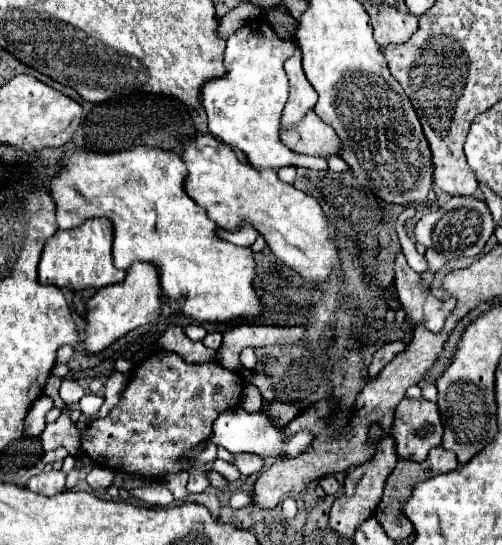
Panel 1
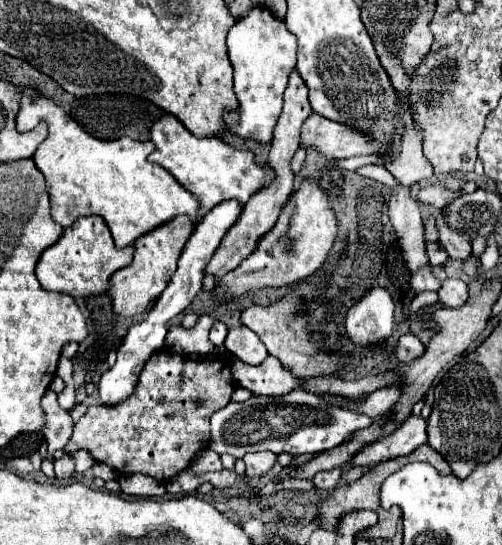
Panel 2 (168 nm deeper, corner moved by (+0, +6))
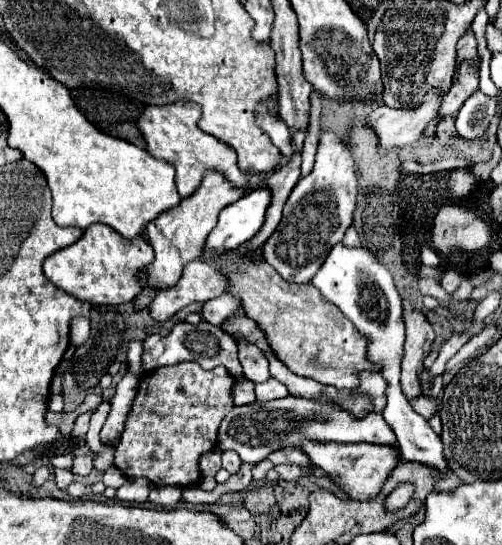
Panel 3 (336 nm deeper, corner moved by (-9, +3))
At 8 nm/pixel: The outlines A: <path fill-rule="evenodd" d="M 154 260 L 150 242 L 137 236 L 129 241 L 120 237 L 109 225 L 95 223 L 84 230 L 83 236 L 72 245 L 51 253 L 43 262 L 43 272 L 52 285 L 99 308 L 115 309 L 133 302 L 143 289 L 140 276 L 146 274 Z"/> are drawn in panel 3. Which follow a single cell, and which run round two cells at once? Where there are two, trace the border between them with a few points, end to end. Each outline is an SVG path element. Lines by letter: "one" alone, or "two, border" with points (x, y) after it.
A: one

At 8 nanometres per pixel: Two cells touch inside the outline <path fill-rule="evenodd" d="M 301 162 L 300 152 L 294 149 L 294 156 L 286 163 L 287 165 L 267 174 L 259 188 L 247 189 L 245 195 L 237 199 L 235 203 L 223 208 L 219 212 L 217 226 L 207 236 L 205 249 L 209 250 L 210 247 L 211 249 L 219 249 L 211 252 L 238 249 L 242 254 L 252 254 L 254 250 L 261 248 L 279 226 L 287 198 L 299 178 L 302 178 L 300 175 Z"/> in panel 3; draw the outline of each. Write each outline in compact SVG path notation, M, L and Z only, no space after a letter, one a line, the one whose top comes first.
M294 149L294 156L286 163L287 165L277 168L276 171L266 175L262 185L269 188L272 200L266 212L263 228L249 242L240 245L240 248L238 248L238 251L242 254L252 254L254 250L261 248L272 233L275 232L276 227L279 226L287 198L299 178L302 178L302 175L300 175L301 162L300 152Z
M260 185L259 188L252 190L247 189L245 195L219 212L217 226L207 236L205 249L209 250L210 247L211 249L219 249L218 251L211 252L230 251L238 249L240 245L249 242L263 228L266 212L271 200L271 191L264 185Z

